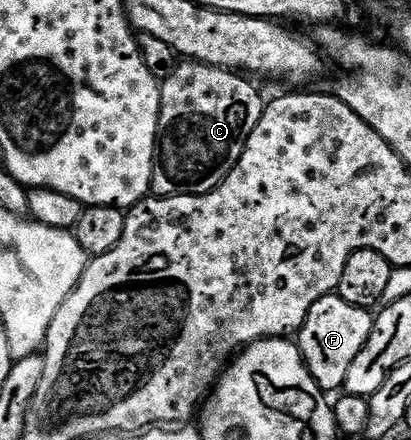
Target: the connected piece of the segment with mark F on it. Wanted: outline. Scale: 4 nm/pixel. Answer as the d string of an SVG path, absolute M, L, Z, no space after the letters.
M336 292L323 296L323 300L319 300L309 309L307 320L301 326L295 341L311 376L321 390L340 391L344 387L347 372L351 369L351 364L355 364L355 356L363 352L371 336L373 319L374 315L370 311L355 304L347 304L347 300L343 300Z

